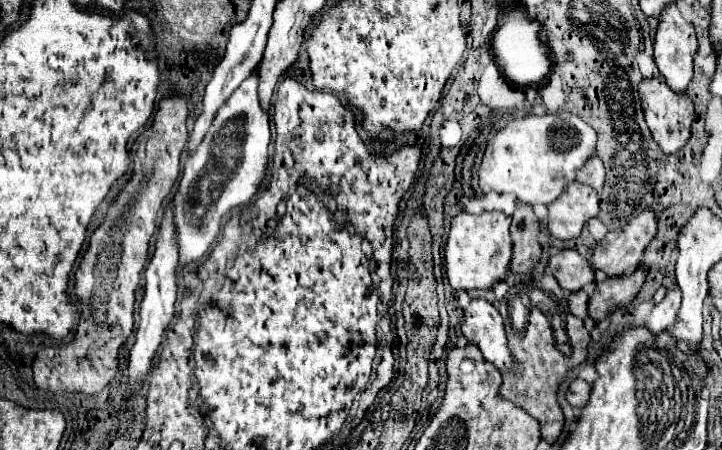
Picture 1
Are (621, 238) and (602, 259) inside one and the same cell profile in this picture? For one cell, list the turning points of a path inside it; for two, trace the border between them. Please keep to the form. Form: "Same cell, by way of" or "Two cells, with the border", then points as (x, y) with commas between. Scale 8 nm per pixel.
Same cell, by way of (613, 252)

